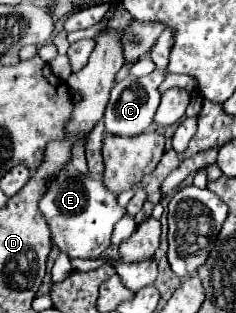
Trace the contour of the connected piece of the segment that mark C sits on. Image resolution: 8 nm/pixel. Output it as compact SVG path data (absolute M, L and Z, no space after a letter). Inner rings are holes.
M164 30L162 36L158 38L156 46L150 52L152 60L158 66L156 72L152 72L148 76L142 76L142 78L126 76L124 80L116 82L116 86L112 88L110 102L108 102L106 114L104 114L104 124L106 124L106 132L108 134L116 134L116 136L136 136L136 134L142 134L144 130L148 130L154 124L154 114L156 114L156 108L160 104L158 86L164 80L164 70L166 70L166 64L168 64L168 54L170 54L170 48L172 48L172 42L174 42L172 34L174 32Z

